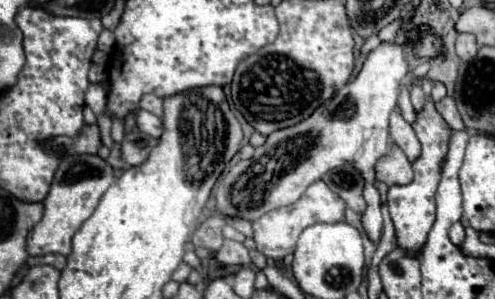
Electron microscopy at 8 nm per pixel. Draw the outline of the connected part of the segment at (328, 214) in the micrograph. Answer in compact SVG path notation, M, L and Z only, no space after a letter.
M315 181L313 185L307 187L307 191L303 193L303 197L299 201L295 201L293 205L287 207L279 207L273 209L269 213L265 213L261 219L257 219L253 223L253 231L255 231L255 243L257 249L275 261L281 261L287 253L295 251L299 233L313 225L313 223L335 223L335 221L343 221L345 219L345 211L341 211L339 201L323 201L323 181Z

